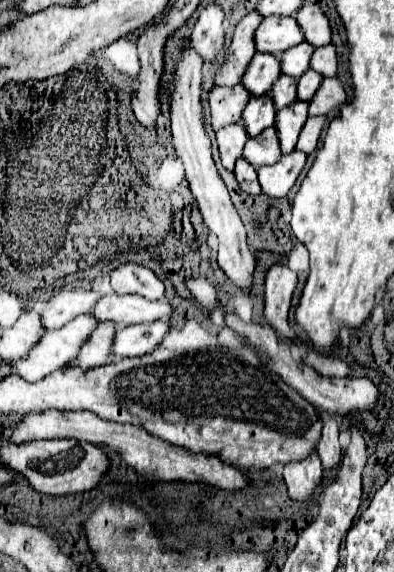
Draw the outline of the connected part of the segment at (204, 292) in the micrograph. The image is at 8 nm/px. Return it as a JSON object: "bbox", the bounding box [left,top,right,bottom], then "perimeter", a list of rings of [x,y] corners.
{"bbox":[187,278,217,312],"perimeter":[[[193,278],[187,282],[187,288],[193,292],[193,296],[211,312],[217,306],[217,290],[207,278]]]}

